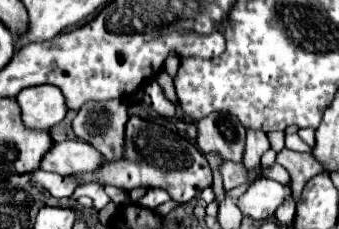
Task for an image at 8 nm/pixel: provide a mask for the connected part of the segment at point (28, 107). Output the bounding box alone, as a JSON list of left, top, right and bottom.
[17,86,67,130]

